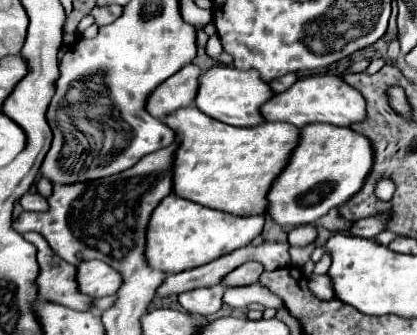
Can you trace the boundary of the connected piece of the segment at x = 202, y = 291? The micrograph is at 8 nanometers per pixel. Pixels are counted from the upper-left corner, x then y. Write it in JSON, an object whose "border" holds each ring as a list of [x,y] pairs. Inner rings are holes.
{"border":[[[216,284],[210,288],[196,288],[194,292],[184,292],[178,296],[180,306],[194,314],[194,316],[210,316],[222,308],[222,296],[224,296],[224,286]]]}

